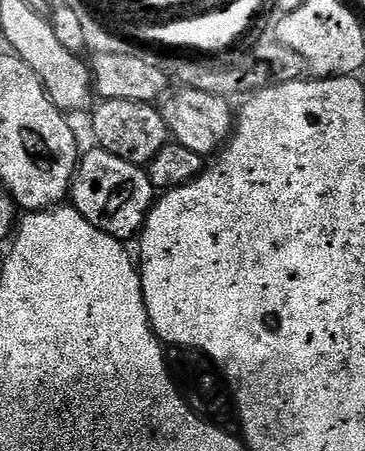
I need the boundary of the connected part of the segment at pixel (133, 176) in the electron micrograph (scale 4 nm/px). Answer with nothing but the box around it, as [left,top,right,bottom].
[71,148,158,240]

